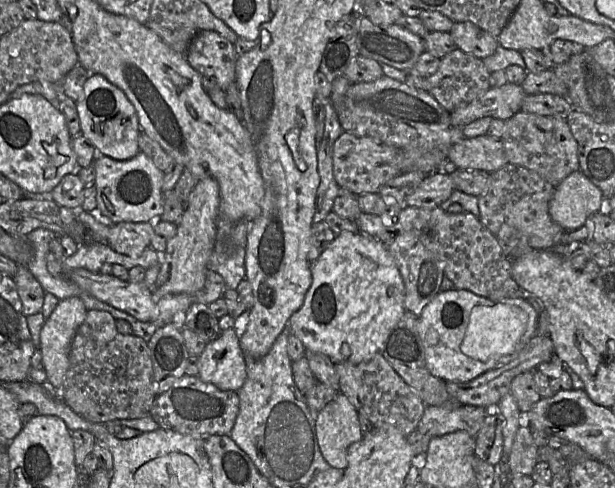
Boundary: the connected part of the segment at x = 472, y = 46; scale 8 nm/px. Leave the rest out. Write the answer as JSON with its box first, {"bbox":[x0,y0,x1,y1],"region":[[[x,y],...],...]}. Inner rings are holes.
{"bbox":[450,22,499,60],"region":[[[454,22],[450,32],[457,49],[481,60],[495,53],[499,42],[490,33],[472,22]]]}

